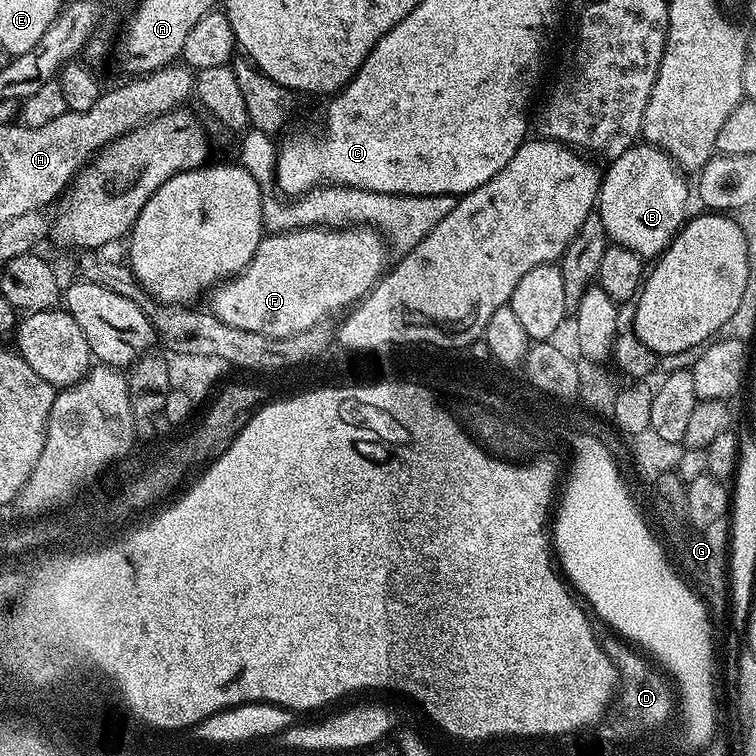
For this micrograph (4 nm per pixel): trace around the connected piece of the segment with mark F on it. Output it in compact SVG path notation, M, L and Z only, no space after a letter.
M303 227L273 232L260 241L254 258L241 272L211 289L210 311L226 326L285 340L323 325L327 316L363 300L384 275L388 256L384 237L373 227Z

